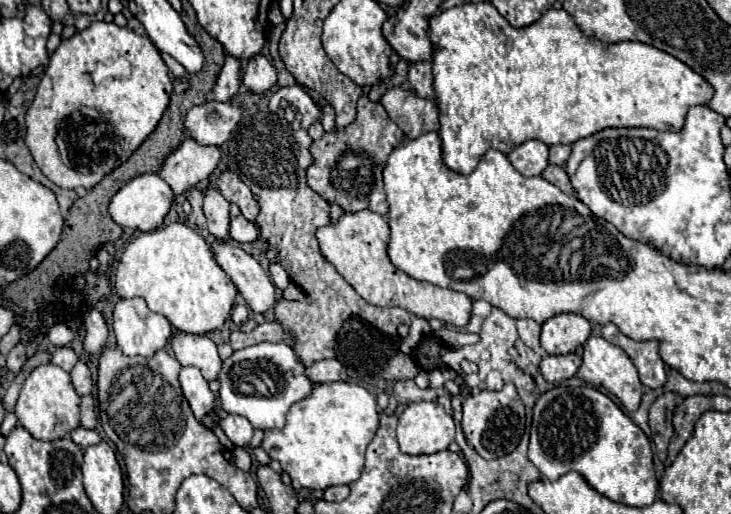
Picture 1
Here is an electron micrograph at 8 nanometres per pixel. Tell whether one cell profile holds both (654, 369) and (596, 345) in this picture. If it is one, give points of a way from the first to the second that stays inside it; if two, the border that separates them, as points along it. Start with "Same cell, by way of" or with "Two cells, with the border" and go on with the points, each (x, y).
Two cells, with the border (594, 331), (603, 336), (605, 340), (611, 342), (611, 344), (621, 348), (629, 356), (637, 369), (639, 380), (645, 389)

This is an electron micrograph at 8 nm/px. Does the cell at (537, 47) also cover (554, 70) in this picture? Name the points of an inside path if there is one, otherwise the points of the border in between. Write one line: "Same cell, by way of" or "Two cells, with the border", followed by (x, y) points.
Same cell, by way of (546, 60)

